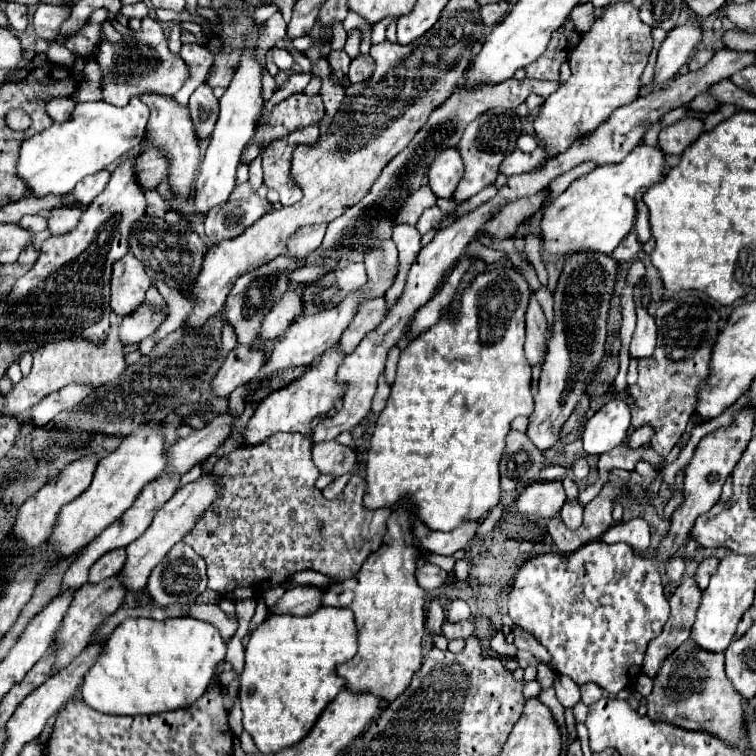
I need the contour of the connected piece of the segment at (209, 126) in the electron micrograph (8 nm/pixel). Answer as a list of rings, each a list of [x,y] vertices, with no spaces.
[[[207,83],[199,85],[191,99],[189,99],[189,109],[193,113],[193,123],[195,123],[195,129],[197,129],[197,137],[209,137],[213,133],[213,125],[217,121],[217,109],[219,109],[219,103],[217,99],[213,97],[213,91]]]

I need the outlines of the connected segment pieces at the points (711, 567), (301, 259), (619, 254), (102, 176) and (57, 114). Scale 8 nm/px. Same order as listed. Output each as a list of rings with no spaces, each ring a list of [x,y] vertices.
[[[709,557],[709,559],[705,559],[705,561],[699,563],[699,567],[695,571],[695,579],[697,579],[697,585],[701,589],[705,589],[709,585],[709,579],[717,571],[717,567],[719,567],[719,559],[717,557]]]
[[[317,223],[317,225],[309,225],[297,231],[297,237],[289,239],[287,253],[291,253],[299,265],[305,265],[305,257],[321,245],[325,229],[327,229],[327,223]]]
[[[629,233],[629,237],[625,237],[625,241],[621,241],[621,245],[613,251],[613,255],[619,259],[619,261],[635,261],[639,259],[639,253],[643,251],[643,243],[639,241],[637,233]]]
[[[103,169],[101,173],[95,173],[93,177],[85,177],[85,181],[81,181],[75,189],[73,189],[73,195],[77,197],[79,203],[83,205],[89,205],[107,185],[111,173],[107,169]]]
[[[59,97],[59,99],[49,101],[47,109],[49,109],[49,115],[51,115],[57,123],[61,123],[61,121],[67,121],[67,119],[71,117],[71,113],[73,113],[73,109],[75,109],[75,101],[69,99],[69,97],[67,97],[67,99],[65,99],[65,97]]]

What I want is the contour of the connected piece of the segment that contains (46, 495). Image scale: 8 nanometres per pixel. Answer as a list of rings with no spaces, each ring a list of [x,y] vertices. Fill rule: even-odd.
[[[85,455],[77,461],[71,461],[69,465],[65,465],[57,477],[53,477],[35,497],[31,497],[27,501],[27,505],[21,505],[21,513],[17,513],[17,521],[13,525],[13,533],[25,541],[27,547],[37,547],[41,543],[45,543],[57,523],[59,511],[63,505],[67,505],[69,501],[77,499],[83,491],[89,489],[89,483],[93,479],[95,467],[97,467],[99,457],[97,455]]]

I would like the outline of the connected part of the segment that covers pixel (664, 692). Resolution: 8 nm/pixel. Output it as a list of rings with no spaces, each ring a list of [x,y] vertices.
[[[685,641],[679,649],[675,649],[663,663],[659,673],[653,679],[653,691],[647,695],[647,715],[655,721],[665,721],[679,725],[683,729],[691,731],[709,731],[721,739],[725,739],[729,745],[737,745],[741,737],[745,735],[745,697],[741,697],[733,683],[727,679],[723,669],[723,653],[713,653],[697,647],[693,641]]]

